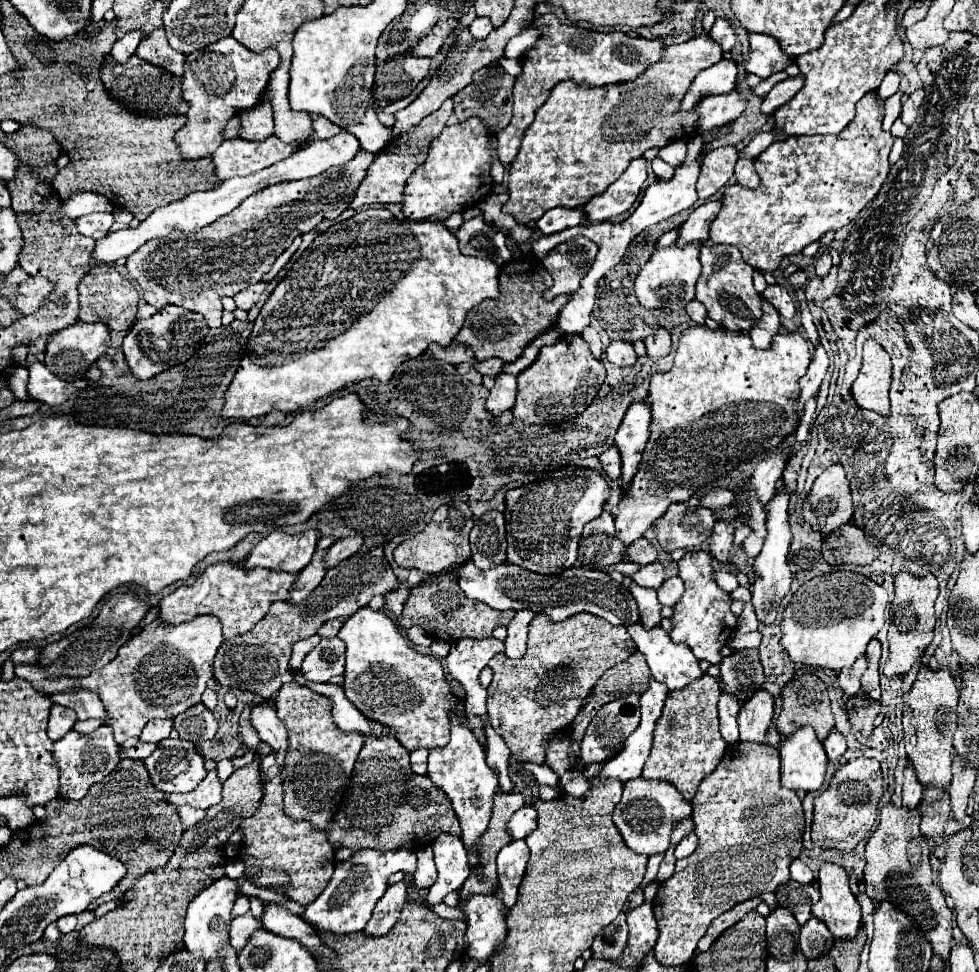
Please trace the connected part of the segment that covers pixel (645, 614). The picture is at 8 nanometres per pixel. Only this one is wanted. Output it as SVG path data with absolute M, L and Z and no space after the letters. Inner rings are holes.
M636 583L630 585L630 591L632 591L632 595L634 595L636 603L638 603L640 619L642 619L642 623L644 623L644 627L654 627L654 625L658 625L660 619L662 619L662 617L660 617L662 605L660 605L660 601L658 601L658 597L656 597L656 591L654 591L654 589L644 589L644 587L636 585Z

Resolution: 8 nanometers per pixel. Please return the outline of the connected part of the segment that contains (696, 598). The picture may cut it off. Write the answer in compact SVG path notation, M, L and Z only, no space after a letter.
M686 551L686 555L678 561L680 579L686 585L684 595L674 605L674 613L670 617L672 629L668 631L668 637L676 643L686 643L696 659L704 659L708 663L720 663L722 647L728 643L728 639L736 631L738 617L732 613L732 595L722 591L714 581L714 557L708 551Z

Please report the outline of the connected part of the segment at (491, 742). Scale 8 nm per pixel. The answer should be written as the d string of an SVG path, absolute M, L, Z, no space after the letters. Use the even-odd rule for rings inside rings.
M490 721L484 723L484 731L486 731L486 763L496 773L498 783L500 783L500 791L510 793L512 791L512 781L508 777L510 749L504 743L504 739L494 731Z

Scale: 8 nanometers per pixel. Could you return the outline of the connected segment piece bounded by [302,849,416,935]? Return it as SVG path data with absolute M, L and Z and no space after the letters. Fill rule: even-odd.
M376 849L354 851L354 855L348 861L336 863L336 869L328 887L324 889L324 893L320 893L320 897L316 897L314 903L310 903L304 909L302 919L308 921L316 931L328 931L336 935L362 931L370 919L372 907L388 889L388 877L396 871L414 873L416 853L410 853L408 849L398 849L396 853L394 851L386 853L386 851L376 851Z

